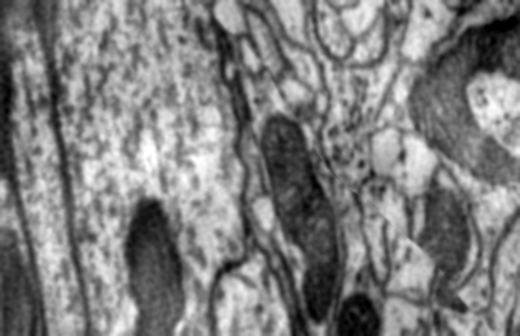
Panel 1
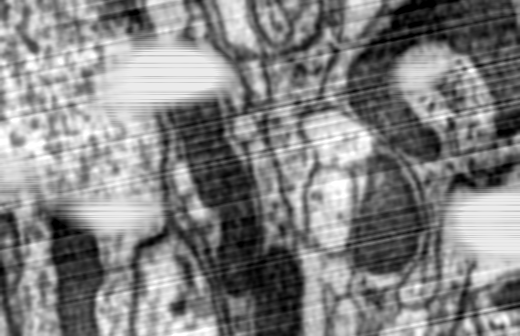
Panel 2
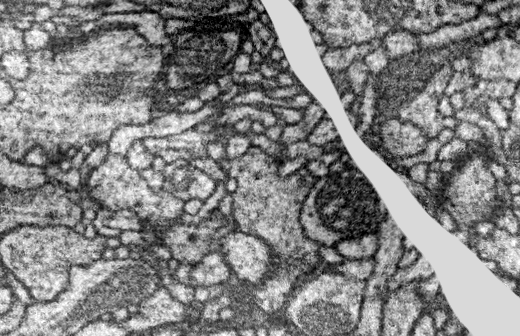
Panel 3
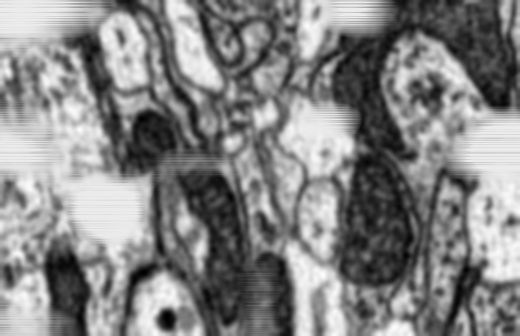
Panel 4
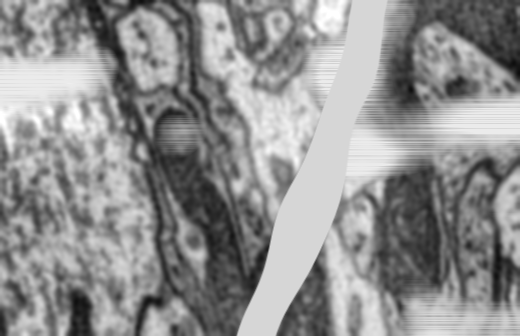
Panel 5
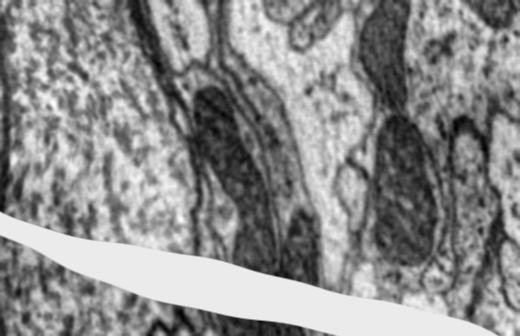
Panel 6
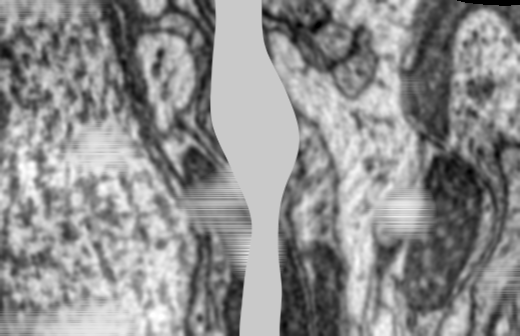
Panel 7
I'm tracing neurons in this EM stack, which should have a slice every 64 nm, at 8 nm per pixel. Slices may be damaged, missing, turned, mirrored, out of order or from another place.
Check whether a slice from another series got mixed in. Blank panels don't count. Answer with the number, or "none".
3

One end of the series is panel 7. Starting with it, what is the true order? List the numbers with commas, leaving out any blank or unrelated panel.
7, 6, 5, 4, 2, 1

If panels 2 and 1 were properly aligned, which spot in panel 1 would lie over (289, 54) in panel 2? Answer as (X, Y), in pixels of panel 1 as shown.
(350, 64)

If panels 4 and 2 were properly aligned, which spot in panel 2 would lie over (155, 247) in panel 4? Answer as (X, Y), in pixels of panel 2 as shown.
(167, 233)

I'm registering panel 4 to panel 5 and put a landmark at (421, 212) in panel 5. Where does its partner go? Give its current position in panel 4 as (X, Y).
(392, 206)

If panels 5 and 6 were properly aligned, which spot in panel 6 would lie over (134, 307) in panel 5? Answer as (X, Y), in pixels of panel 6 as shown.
(141, 322)

